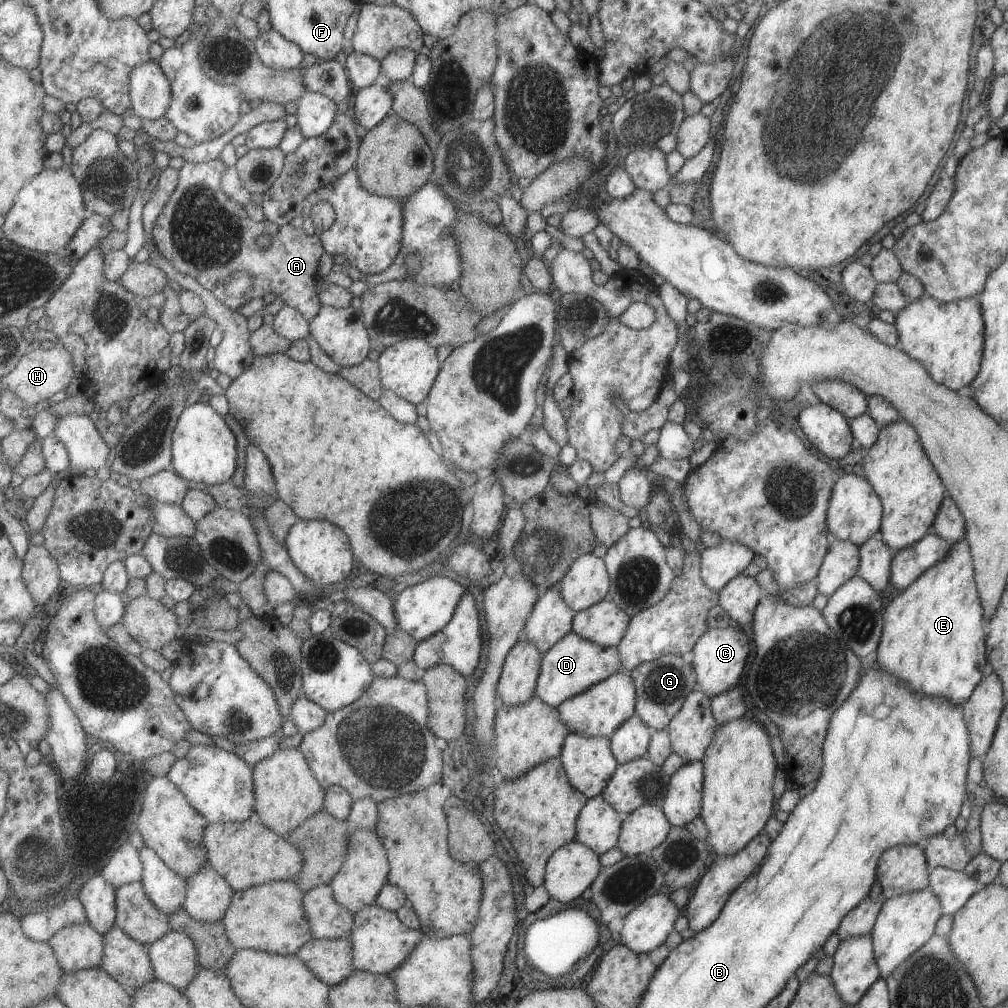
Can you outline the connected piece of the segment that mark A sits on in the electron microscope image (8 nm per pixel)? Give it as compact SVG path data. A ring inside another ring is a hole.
M219 159L183 164L177 190L152 230L156 247L177 271L195 278L235 312L250 300L263 299L265 294L274 292L285 304L299 309L308 321L312 321L323 305L316 291L319 262L325 254L321 239L307 234L303 226L279 226L267 218L258 222L251 220L244 206L222 189L222 176L227 167ZM261 234L269 237L270 243L265 249L257 244ZM234 273L249 273L255 286L240 297L230 298L227 282Z

